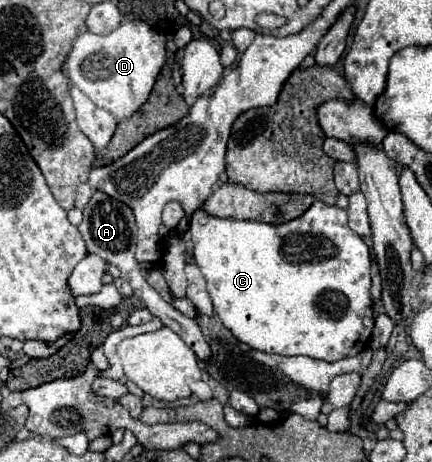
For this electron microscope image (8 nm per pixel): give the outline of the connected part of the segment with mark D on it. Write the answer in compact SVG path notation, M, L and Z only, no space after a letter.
M123 22L107 36L83 32L73 42L67 58L67 76L91 102L115 118L129 118L147 100L161 66L165 64L165 36L145 22Z

